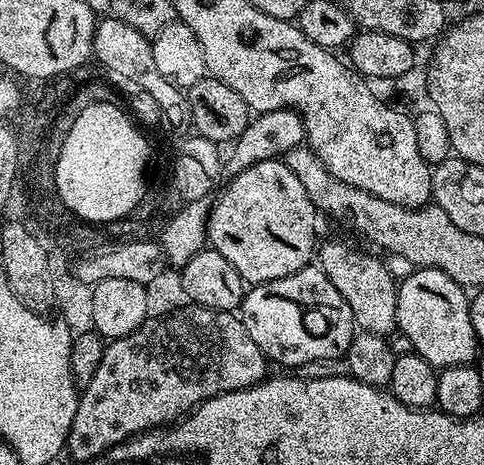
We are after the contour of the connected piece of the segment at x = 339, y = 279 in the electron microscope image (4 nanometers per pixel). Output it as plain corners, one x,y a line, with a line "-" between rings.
326,241
317,246
316,265
322,274
336,287
340,299
348,303
354,316
354,324
364,333
390,335
398,324
396,303
398,287
396,277
386,270
386,265
378,257
365,253
362,249
353,249
346,241

